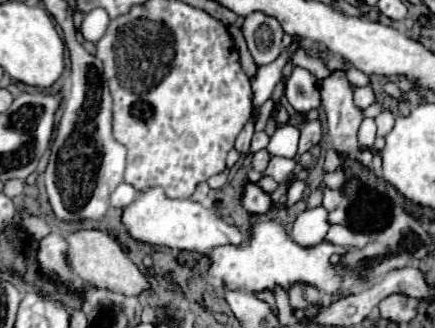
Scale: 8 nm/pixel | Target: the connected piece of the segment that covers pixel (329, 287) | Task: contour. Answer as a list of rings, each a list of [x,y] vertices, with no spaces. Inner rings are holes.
[[[261,221],[253,225],[251,231],[247,231],[247,243],[241,247],[219,247],[213,251],[211,267],[207,273],[211,277],[219,277],[223,281],[225,289],[245,289],[245,291],[261,291],[261,289],[273,289],[275,285],[281,285],[287,289],[295,281],[303,281],[309,285],[315,285],[327,293],[335,293],[341,287],[341,267],[331,267],[329,257],[333,253],[345,253],[343,247],[335,247],[329,243],[319,243],[315,247],[299,247],[285,229],[275,221]]]

